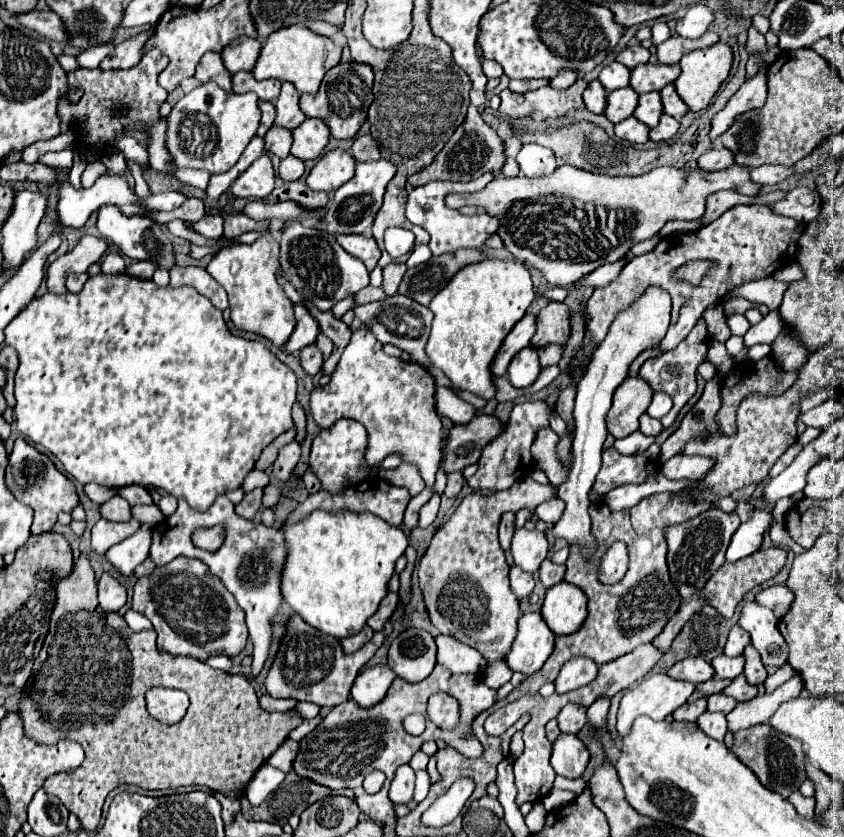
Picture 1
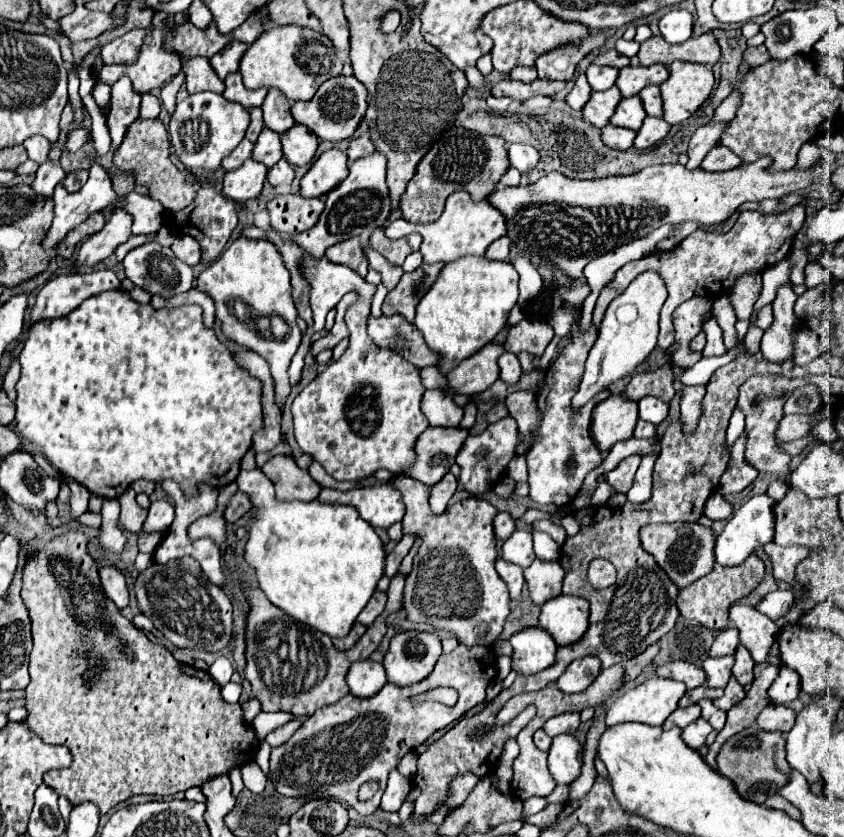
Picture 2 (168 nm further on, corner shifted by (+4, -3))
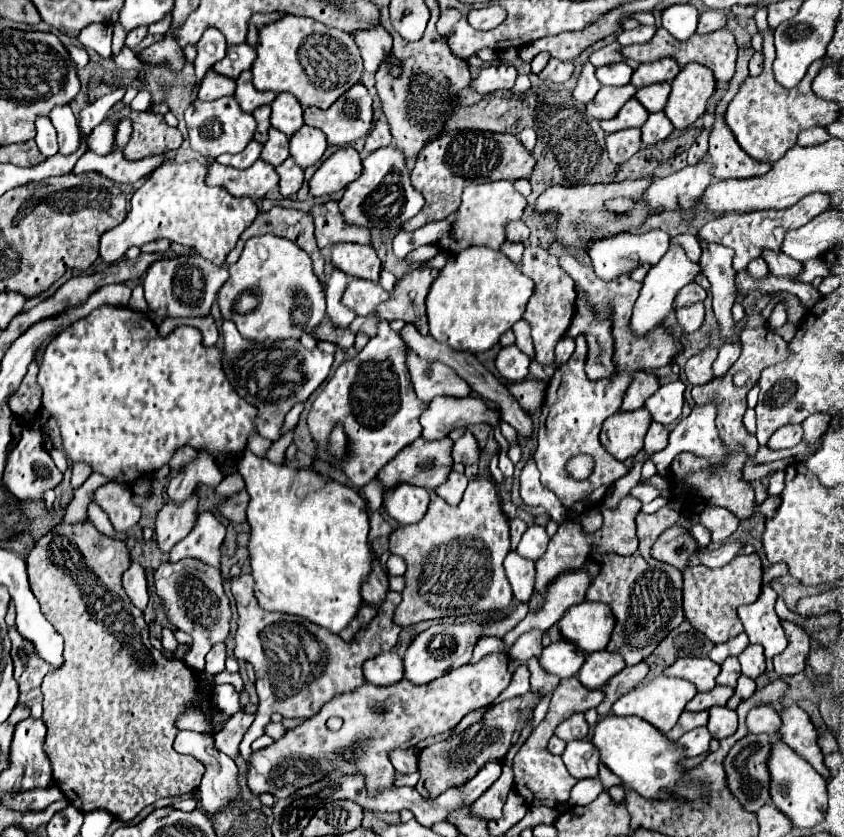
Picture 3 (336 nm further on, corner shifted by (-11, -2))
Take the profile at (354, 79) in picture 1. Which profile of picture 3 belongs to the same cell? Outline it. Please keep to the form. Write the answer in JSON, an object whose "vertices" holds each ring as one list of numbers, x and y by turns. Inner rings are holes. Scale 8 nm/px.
{"vertices":[[357,82,355,86,351,86,351,90,339,96,327,110,319,110,315,106,305,108,305,124,323,130,327,136,327,142,337,146,347,146,349,142,367,136,371,130,371,118,373,118,373,98,367,92,363,82]]}

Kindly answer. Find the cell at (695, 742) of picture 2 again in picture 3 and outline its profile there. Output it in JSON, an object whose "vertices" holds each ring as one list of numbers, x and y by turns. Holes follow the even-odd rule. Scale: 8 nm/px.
{"vertices":[[707,726,695,728,695,730,691,730,689,734,683,734,677,742,685,748,687,758,691,758,691,756,697,756,697,754,709,750,709,744,711,744,711,732,707,730]]}

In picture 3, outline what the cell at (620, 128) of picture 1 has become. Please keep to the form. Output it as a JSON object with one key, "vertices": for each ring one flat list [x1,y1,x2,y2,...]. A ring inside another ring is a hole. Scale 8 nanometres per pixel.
{"vertices":[[629,128,607,136,607,152,615,164,627,162,641,148,641,130]]}

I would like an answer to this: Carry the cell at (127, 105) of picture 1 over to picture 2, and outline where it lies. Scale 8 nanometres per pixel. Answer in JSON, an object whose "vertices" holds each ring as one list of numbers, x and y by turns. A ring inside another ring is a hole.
{"vertices":[[156,11,156,15,152,17,152,33,148,33,144,37,144,43,140,47,138,59,134,63,130,63,130,65,116,65,116,63,114,65,104,65,102,73,100,73,102,81,106,81,108,85,112,85,114,81,118,81,118,77,126,75,126,77,132,79,132,85,134,85,136,93,148,93,150,89,162,87,164,83,168,83,180,71,180,57,174,55,172,51,164,49,164,31,172,29,172,25,174,25,172,21,174,21,174,17,170,13]]}

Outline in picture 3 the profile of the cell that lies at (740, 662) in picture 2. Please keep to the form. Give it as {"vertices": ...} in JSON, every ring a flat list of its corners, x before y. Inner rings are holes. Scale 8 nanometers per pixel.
{"vertices":[[749,644,741,654,741,672,749,678,757,678,759,674,765,672,765,656,763,656,763,646,759,644]]}

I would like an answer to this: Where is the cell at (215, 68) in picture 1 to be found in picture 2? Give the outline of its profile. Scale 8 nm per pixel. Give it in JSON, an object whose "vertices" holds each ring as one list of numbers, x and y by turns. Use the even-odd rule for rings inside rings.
{"vertices":[[192,57,182,61,182,71,186,73,186,89,188,93,200,93,200,91,224,91,224,81,216,79,216,73,208,67,208,59]]}

